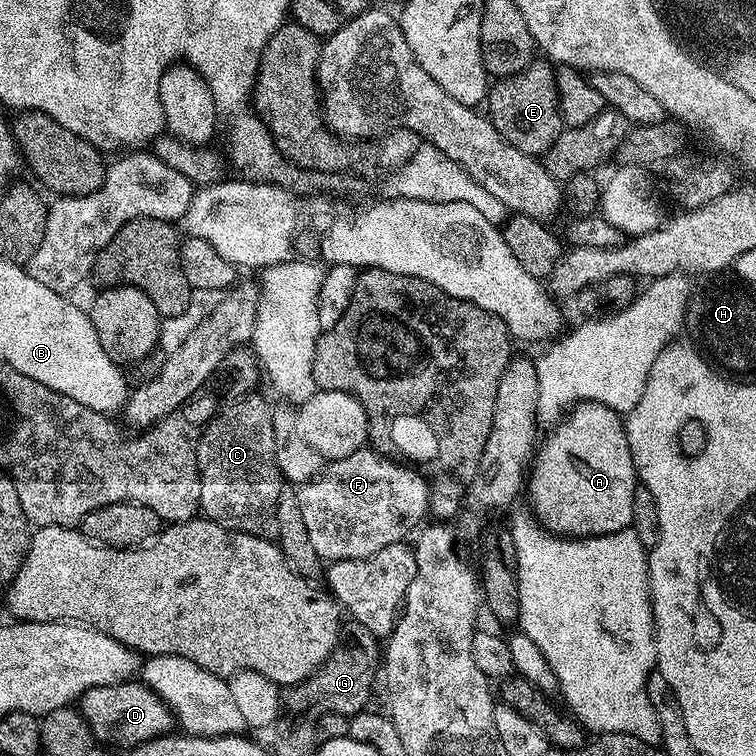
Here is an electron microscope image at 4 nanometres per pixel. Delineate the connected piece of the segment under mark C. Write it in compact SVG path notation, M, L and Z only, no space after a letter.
M245 395L226 416L214 416L199 435L200 509L207 519L232 532L272 540L279 530L277 512L284 479L274 443L273 407L256 395Z

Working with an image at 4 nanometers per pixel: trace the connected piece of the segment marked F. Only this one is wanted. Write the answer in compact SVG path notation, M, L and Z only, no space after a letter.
M365 446L354 454L346 454L346 458L331 461L316 479L299 485L296 488L299 509L319 559L331 562L366 558L378 554L378 550L386 546L407 541L408 531L430 512L429 481L416 472L419 471L415 467Z

